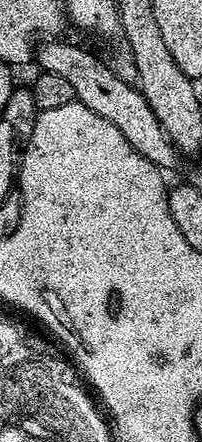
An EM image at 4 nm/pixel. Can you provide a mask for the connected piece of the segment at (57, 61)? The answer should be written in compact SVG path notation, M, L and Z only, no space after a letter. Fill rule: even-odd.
M54 37L37 44L36 63L38 59L39 68L67 79L72 85L75 100L92 109L92 113L104 117L104 121L112 121L112 125L116 125L116 129L124 133L128 145L132 145L136 153L140 153L160 169L176 166L178 155L180 156L179 148L166 136L156 113L152 113L152 105L148 105L137 86L131 80L121 79L105 58L97 59L92 52L85 51L74 43L65 43L64 40L62 37Z

